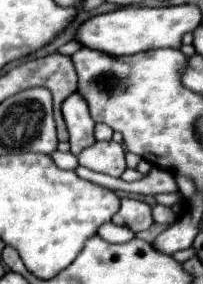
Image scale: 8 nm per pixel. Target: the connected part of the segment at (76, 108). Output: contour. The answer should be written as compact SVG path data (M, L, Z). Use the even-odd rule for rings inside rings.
M72 93L62 103L62 115L70 131L70 153L80 153L96 141L94 121L88 113L88 103L78 93Z

